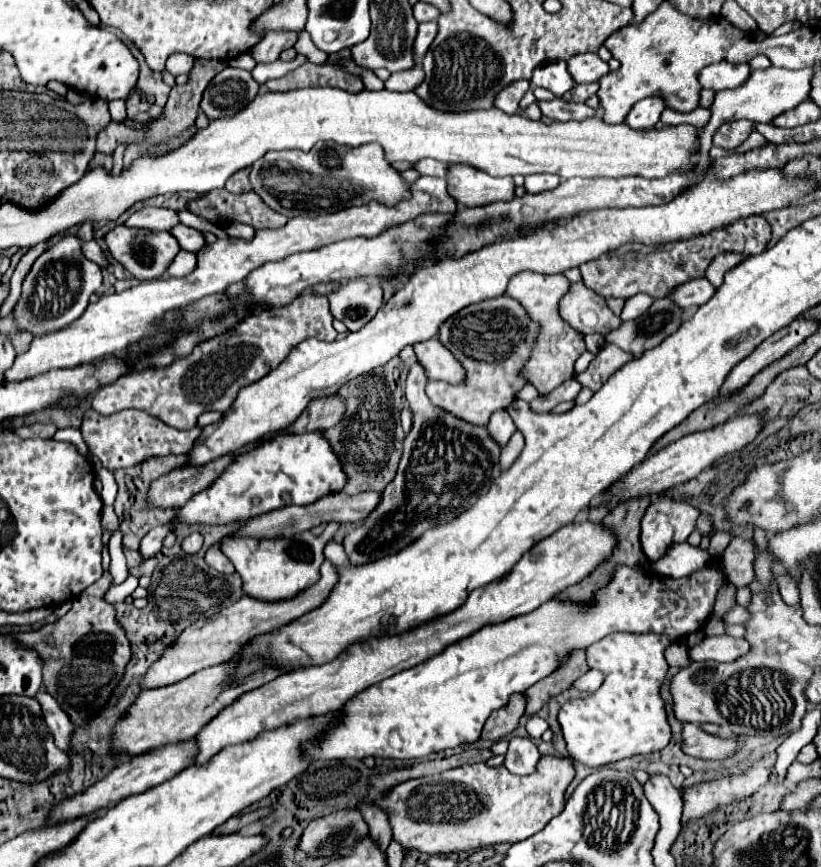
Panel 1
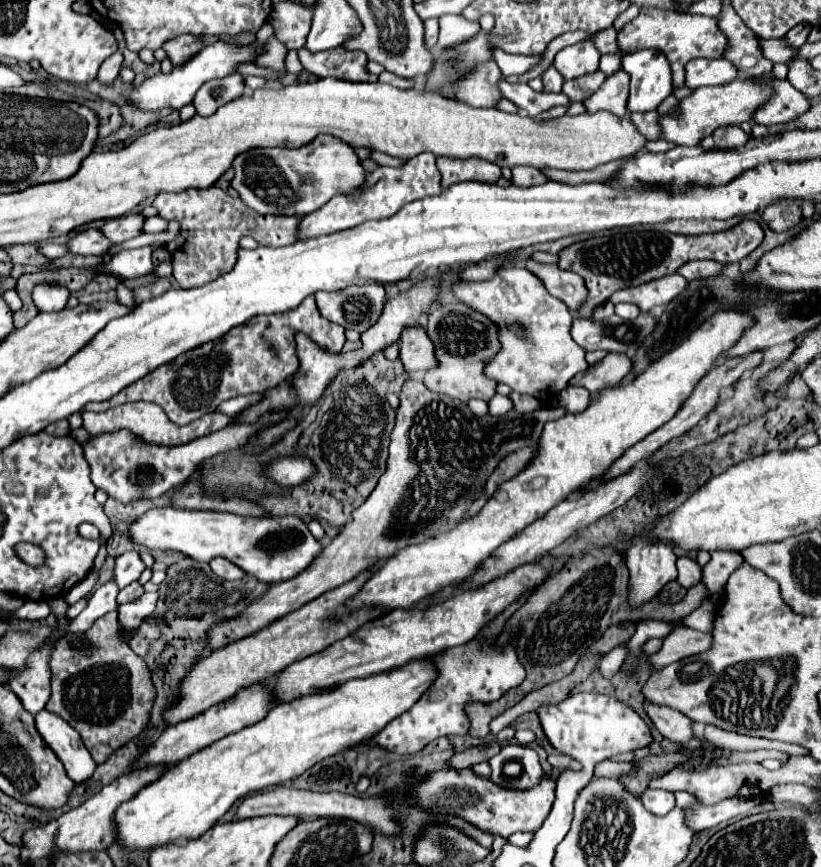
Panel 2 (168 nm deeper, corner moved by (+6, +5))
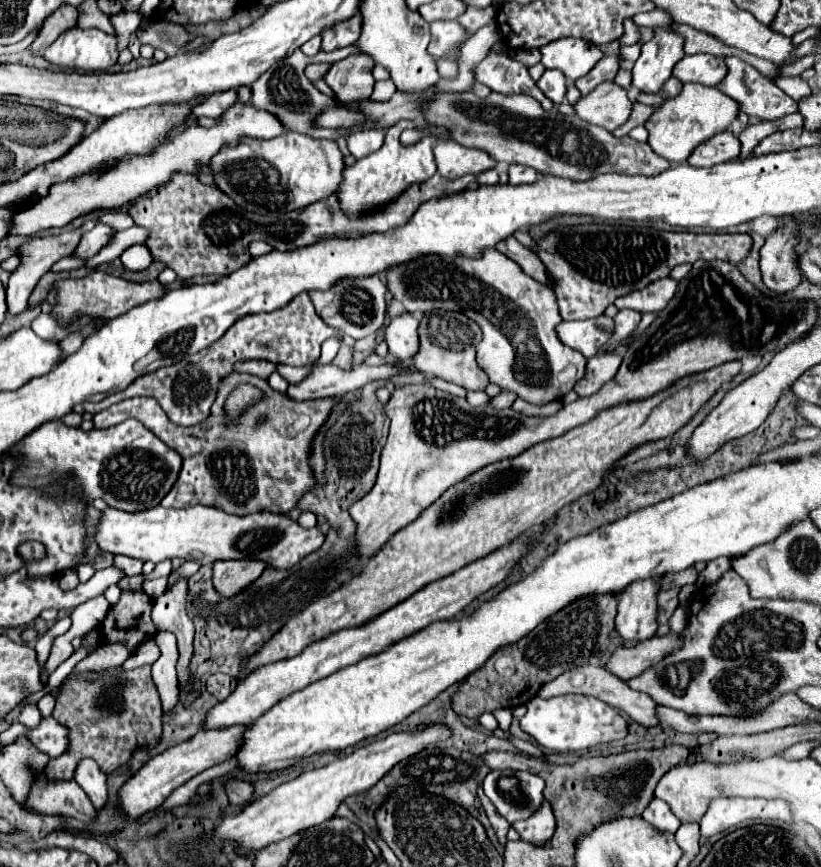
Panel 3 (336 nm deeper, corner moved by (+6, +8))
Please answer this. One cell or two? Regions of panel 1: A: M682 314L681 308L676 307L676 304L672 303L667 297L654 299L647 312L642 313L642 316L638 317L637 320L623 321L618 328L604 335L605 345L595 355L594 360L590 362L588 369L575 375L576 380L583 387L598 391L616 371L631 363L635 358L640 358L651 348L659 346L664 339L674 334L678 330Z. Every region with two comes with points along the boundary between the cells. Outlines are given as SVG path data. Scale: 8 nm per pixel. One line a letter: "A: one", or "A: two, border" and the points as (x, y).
A: two, border (605, 344), (614, 344), (623, 351), (627, 351), (634, 358)

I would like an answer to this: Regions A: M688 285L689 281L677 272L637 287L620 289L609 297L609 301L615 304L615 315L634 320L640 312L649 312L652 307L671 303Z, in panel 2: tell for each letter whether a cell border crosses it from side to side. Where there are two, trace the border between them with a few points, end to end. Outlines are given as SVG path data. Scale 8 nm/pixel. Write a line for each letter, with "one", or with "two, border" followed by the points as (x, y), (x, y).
A: two, border (615, 304), (621, 301), (633, 302), (641, 311)

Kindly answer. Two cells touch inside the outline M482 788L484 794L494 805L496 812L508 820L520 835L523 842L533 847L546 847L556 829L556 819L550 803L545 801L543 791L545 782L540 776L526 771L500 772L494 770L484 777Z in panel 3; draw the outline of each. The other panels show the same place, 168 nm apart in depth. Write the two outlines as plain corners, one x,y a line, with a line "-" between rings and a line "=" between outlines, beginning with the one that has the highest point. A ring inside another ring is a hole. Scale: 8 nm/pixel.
494,770
481,783
496,812
511,825
532,816
545,802
545,782
530,772
=
545,801
541,808
526,820
517,820
512,825
520,835
523,842
533,847
546,847
556,829
556,819
550,803

